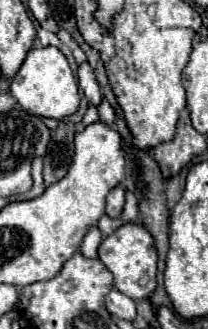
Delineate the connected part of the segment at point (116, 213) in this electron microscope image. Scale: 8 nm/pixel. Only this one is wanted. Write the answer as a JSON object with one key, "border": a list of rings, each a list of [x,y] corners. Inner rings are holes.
{"border":[[[118,185],[106,197],[106,215],[108,217],[120,217],[122,215],[122,207],[124,207],[124,189]]]}

